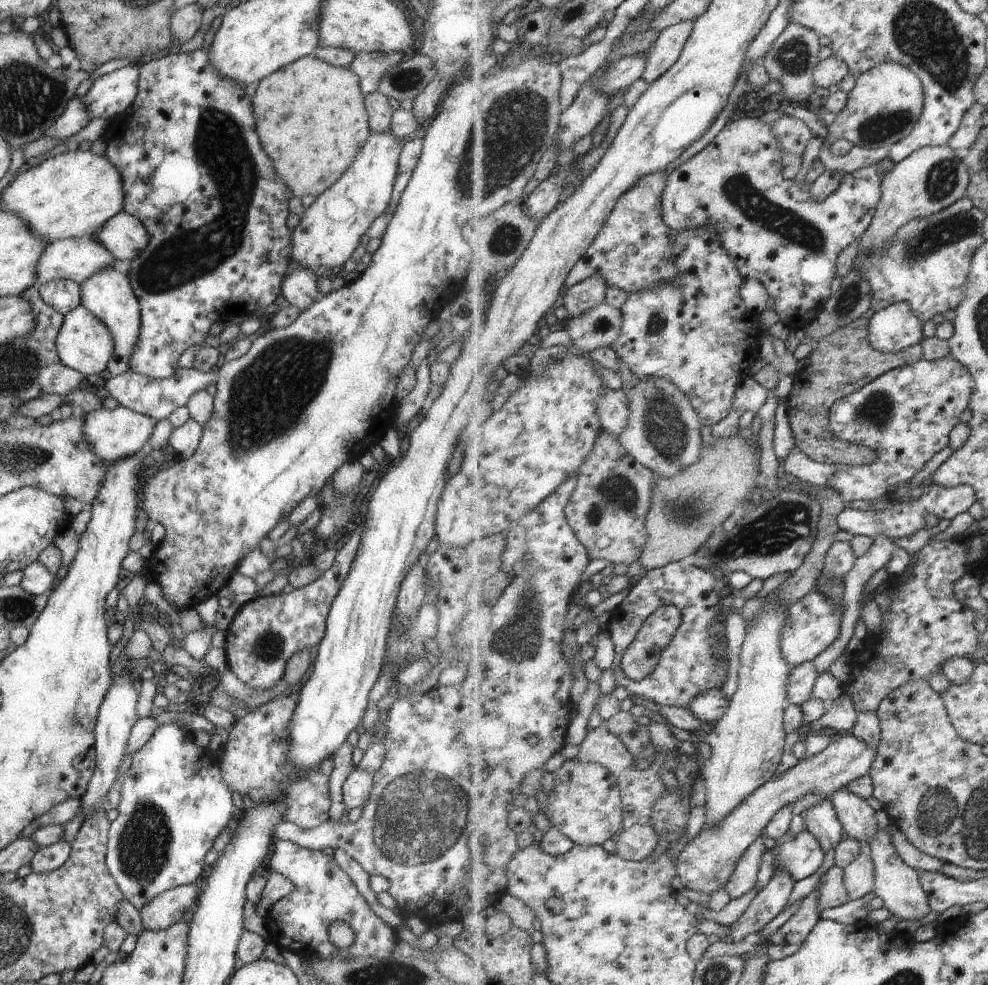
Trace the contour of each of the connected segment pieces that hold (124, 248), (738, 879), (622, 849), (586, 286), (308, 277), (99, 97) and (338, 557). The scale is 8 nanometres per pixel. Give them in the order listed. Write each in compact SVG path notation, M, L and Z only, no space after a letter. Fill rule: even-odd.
M122 210L108 218L94 238L122 265L137 258L149 240L143 224Z
M762 835L746 850L743 858L738 862L735 872L732 874L731 880L726 884L726 892L731 899L745 896L749 890L755 888L757 882L757 874L761 868L761 858L768 849L765 848L765 842Z
M635 825L621 830L615 850L628 861L644 861L655 852L659 837L651 825Z
M595 276L565 289L562 300L569 317L574 319L605 303L607 287L603 279Z
M291 264L280 284L280 294L288 304L299 311L309 308L321 296L315 285L313 269L304 269Z
M130 61L125 67L95 79L93 83L91 83L87 92L85 92L83 96L80 96L90 118L99 117L109 120L112 116L123 112L125 108L131 105L134 96L138 93L138 72L139 62Z
M360 522L349 539L336 549L334 563L313 582L287 593L255 595L236 610L224 638L224 656L231 675L248 687L269 688L282 678L286 660L291 654L303 649L309 650L318 644L325 632L331 601L349 572L363 527L364 522Z

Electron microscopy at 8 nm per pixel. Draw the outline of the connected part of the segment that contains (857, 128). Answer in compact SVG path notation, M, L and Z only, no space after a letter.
M892 62L876 66L874 69L856 77L855 88L848 92L847 106L841 112L838 112L834 123L829 126L829 134L823 145L829 149L835 141L847 139L861 148L885 147L889 150L890 147L907 138L913 132L924 109L924 98L923 83L918 74L915 74L910 68Z

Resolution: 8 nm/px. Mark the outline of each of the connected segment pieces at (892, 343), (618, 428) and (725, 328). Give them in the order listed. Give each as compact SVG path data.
M908 302L888 306L870 319L870 343L878 351L897 354L924 338L924 322Z
M623 389L605 391L594 400L602 428L620 436L630 415L630 400Z
M712 226L702 227L701 229L691 229L684 233L675 234L672 243L674 244L674 250L671 258L678 264L682 276L675 283L662 283L661 285L639 291L638 293L629 293L630 299L621 309L624 320L622 333L611 348L616 353L617 358L628 364L628 367L633 374L635 374L637 379L642 379L643 377L665 377L671 379L682 391L685 391L690 396L691 402L698 410L704 425L719 424L721 420L725 420L725 418L731 414L731 411L734 410L734 396L736 395L737 389L741 386L744 379L749 376L749 367L760 358L761 336L759 332L761 328L758 327L758 324L761 323L761 314L757 311L750 311L746 307L740 293L741 285L746 280L738 271L738 267L735 266L734 259L732 259L730 255L727 254L725 248L721 246L718 240L718 233Z

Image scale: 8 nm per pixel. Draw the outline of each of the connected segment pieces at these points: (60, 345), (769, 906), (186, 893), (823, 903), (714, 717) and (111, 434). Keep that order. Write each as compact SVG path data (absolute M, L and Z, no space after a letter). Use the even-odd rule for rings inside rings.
M79 304L64 314L55 339L55 348L60 363L86 377L88 374L97 374L105 370L107 361L111 358L113 339L105 324Z
M809 830L801 831L795 836L785 835L771 850L775 856L774 866L777 870L774 871L766 886L758 891L743 914L734 923L727 926L732 942L741 942L753 932L761 934L767 924L785 911L785 906L789 904L795 882L813 876L823 866L823 860L825 860L825 851L822 844Z
M187 883L163 891L140 909L142 930L160 931L182 920L183 912L195 910L199 890L195 883Z
M834 864L821 876L819 888L820 912L833 907L840 907L850 900L844 883L844 869Z
M711 689L697 695L689 710L706 723L717 724L728 713L730 700L721 689Z
M119 407L113 410L99 409L89 411L83 416L82 437L88 449L101 460L114 461L124 456L146 449L155 420L131 409Z

